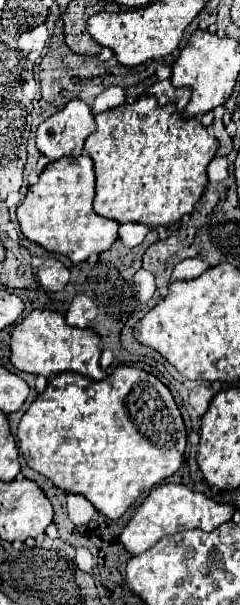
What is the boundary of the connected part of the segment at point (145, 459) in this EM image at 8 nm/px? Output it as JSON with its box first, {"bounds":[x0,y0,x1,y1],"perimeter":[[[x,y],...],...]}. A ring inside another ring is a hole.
{"bounds":[17,367,187,519],"perimeter":[[[117,367],[103,381],[91,381],[77,373],[59,373],[49,379],[47,389],[21,417],[17,439],[31,469],[67,493],[85,495],[105,517],[119,519],[141,493],[159,485],[181,467],[187,435],[171,391],[155,375],[135,367]]]}

